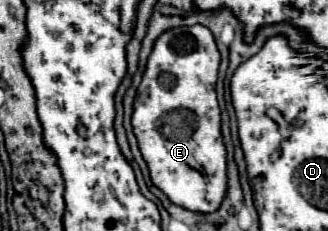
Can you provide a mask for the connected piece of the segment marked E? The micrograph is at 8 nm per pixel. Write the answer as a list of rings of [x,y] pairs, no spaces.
[[[180,26],[164,32],[148,58],[134,100],[132,126],[152,182],[178,206],[210,214],[226,196],[226,146],[220,132],[216,80],[220,52],[206,26]]]

